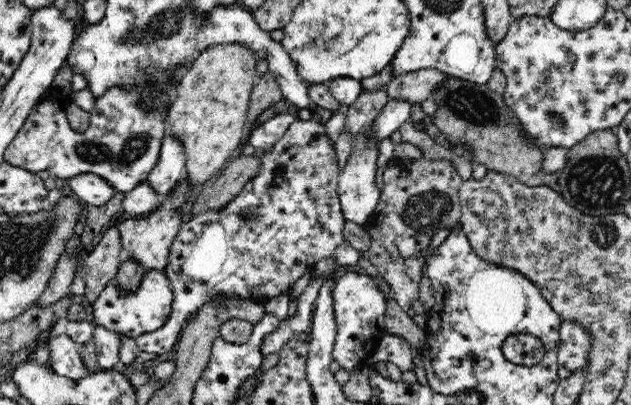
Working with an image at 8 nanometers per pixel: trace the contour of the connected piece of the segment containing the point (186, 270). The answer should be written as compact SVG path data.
M295 119L285 134L263 153L257 176L249 180L241 192L225 206L206 210L181 225L165 266L173 292L171 315L159 330L136 338L139 350L157 355L159 359L171 352L189 318L218 295L233 295L264 305L278 295L288 294L299 279L308 272L313 273L314 265L321 260L332 258L337 266L361 264L366 254L355 249L343 235L345 220L336 191L339 173L337 153L327 127L318 120Z

